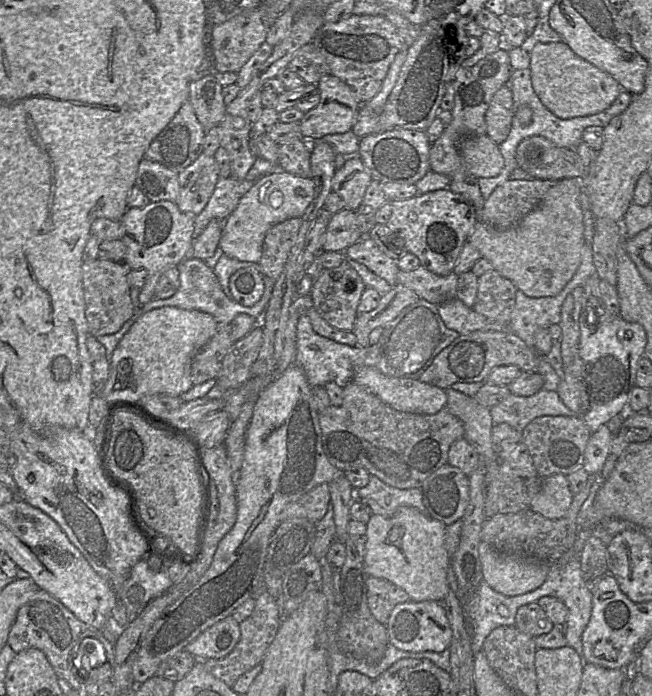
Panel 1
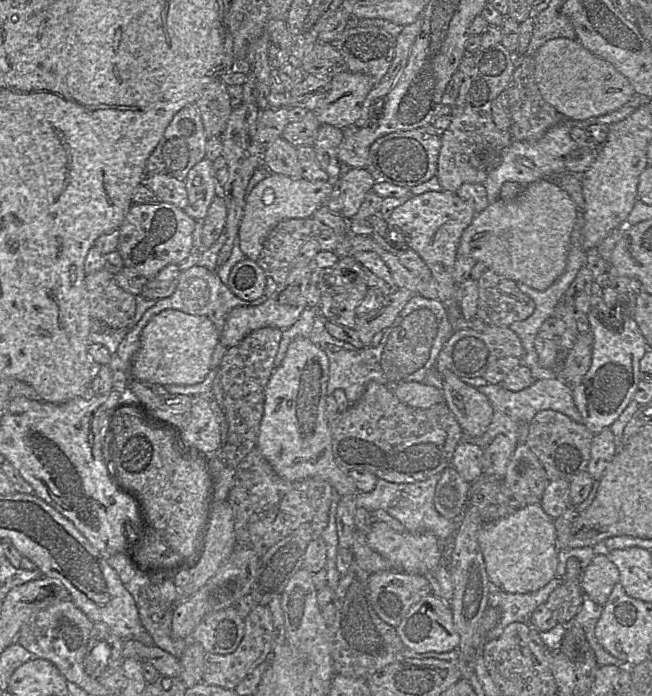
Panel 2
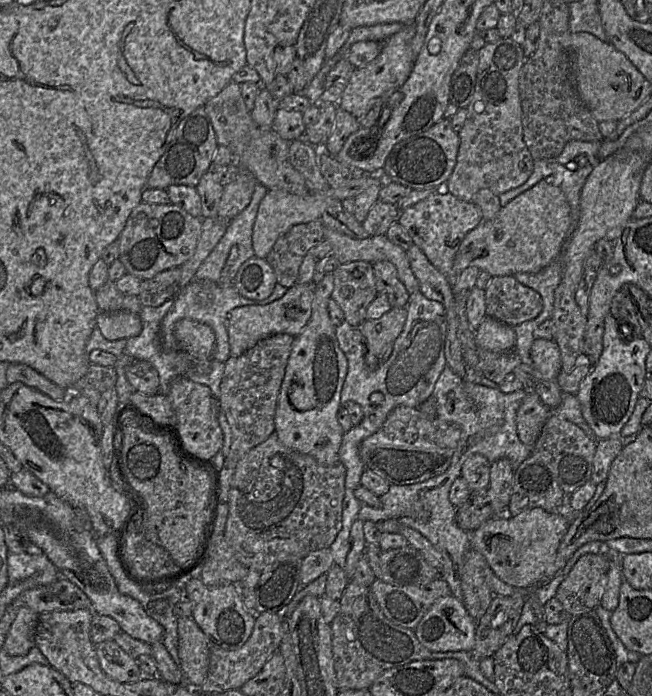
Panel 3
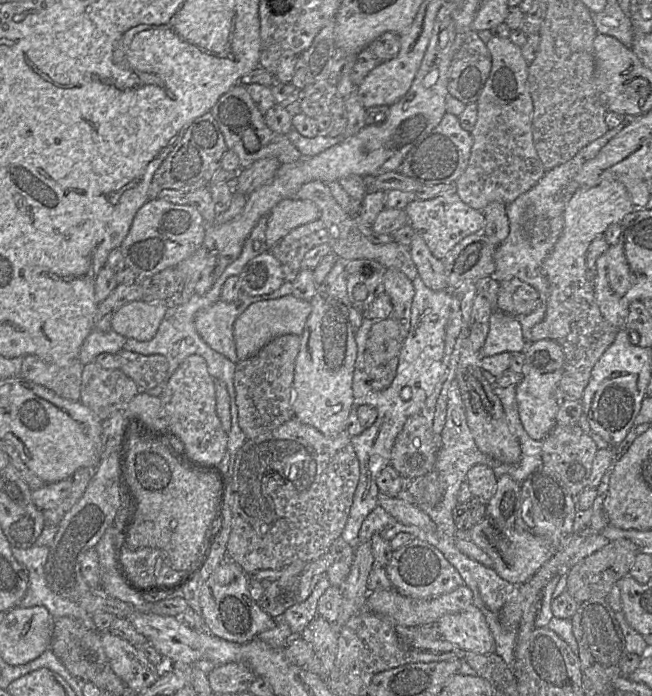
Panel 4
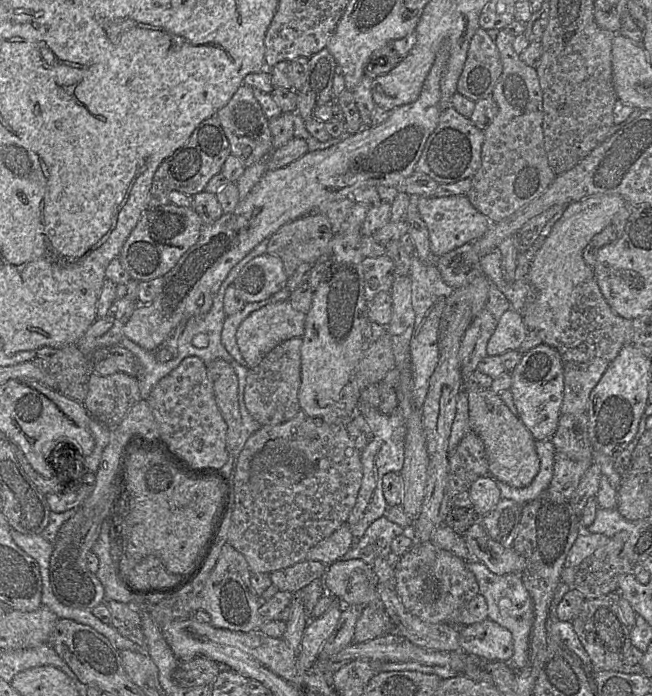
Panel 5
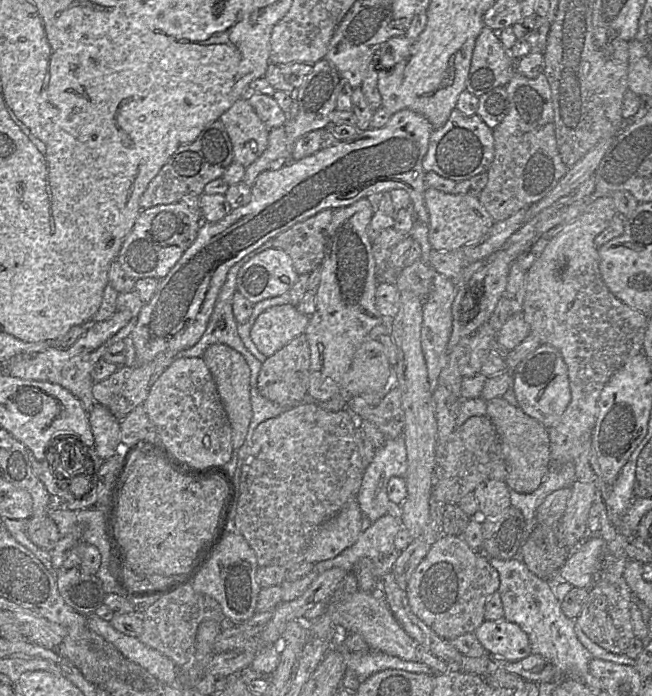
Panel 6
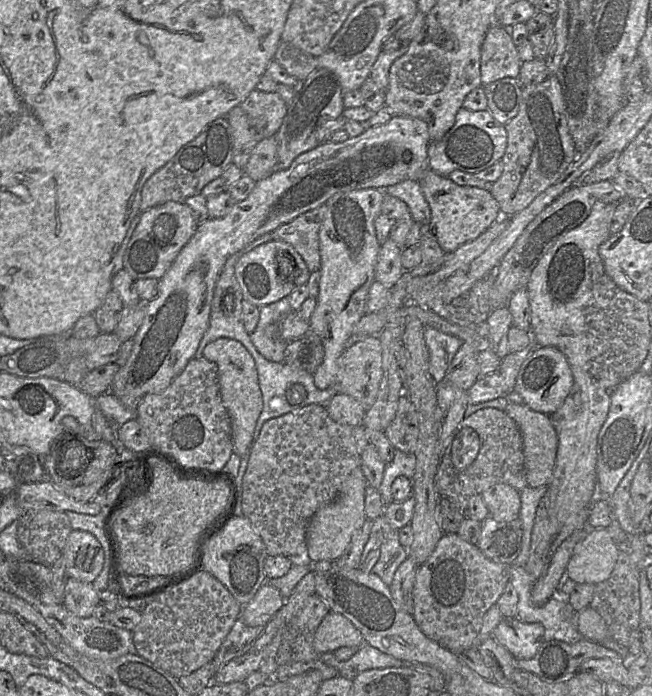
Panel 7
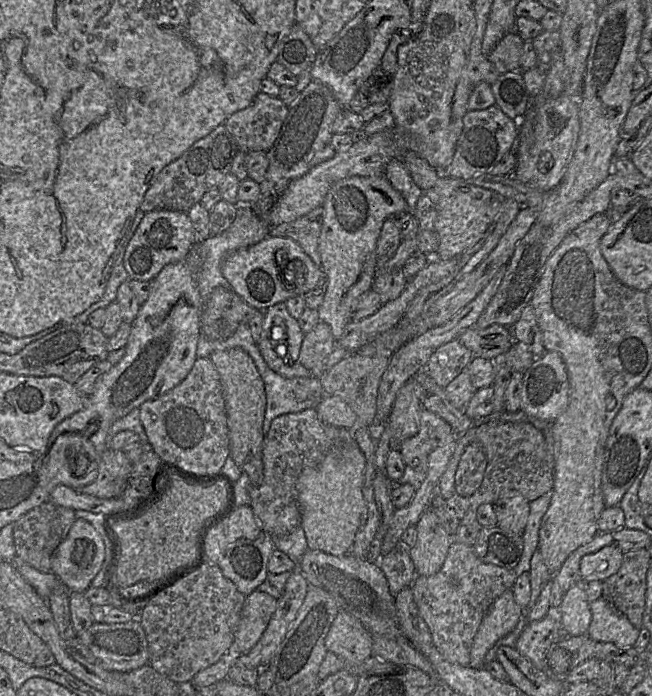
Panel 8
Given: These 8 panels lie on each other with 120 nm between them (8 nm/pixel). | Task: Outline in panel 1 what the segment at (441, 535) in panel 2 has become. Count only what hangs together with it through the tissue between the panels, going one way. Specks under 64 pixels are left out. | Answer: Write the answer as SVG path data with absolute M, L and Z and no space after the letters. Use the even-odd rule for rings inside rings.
M370 475L368 484L365 487L355 489L355 495L358 499L368 498L375 500L385 509L387 516L392 516L402 506L413 507L427 514L421 487L399 489Z

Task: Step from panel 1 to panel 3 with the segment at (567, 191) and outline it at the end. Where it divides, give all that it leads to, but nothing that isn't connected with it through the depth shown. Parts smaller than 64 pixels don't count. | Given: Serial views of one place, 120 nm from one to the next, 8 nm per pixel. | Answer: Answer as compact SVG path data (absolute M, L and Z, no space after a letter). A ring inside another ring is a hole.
M547 177L501 207L495 218L481 221L465 235L454 257L453 278L470 266L487 271L492 277L537 273L561 255L571 223L571 208L565 195L554 184L553 177Z

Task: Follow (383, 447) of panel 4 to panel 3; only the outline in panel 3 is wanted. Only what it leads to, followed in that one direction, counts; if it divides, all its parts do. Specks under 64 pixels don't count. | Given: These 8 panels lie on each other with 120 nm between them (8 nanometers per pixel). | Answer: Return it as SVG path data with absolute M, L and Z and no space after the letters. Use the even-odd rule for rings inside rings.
M420 290L410 294L407 304L407 317L402 332L392 344L390 357L377 369L370 370L362 352L362 332L347 322L336 325L336 337L344 352L348 371L341 390L341 406L348 401L358 403L364 418L351 430L344 433L339 449L339 461L346 468L345 495L343 500L342 527L330 546L334 564L344 568L350 549L350 530L358 518L362 503L355 497L355 490L361 485L361 475L365 471L359 448L364 439L376 433L384 424L388 414L398 406L419 408L433 393L435 383L447 366L445 344L447 336L447 314L444 305L426 298Z

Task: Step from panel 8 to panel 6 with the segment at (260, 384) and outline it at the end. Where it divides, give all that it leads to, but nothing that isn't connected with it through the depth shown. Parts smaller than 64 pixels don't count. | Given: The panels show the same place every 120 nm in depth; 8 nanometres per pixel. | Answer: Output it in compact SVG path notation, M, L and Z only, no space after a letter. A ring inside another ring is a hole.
M217 343L209 346L202 356L215 382L222 405L230 421L232 447L237 451L243 445L252 418L250 399L250 368L244 356L228 345Z

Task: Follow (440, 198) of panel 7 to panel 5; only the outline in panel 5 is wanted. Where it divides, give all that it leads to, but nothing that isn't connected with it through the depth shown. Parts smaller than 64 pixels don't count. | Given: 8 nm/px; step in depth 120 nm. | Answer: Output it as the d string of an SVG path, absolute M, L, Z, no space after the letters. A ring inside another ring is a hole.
M466 195L419 196L418 209L427 225L431 250L436 257L474 242L485 234L491 224L490 220L471 204Z

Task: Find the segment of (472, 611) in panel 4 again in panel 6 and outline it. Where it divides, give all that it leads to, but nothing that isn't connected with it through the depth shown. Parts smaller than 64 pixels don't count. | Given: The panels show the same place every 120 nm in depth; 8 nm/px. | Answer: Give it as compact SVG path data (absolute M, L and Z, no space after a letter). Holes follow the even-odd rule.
M498 619L484 621L474 635L488 654L519 661L531 654L528 635L515 623Z

